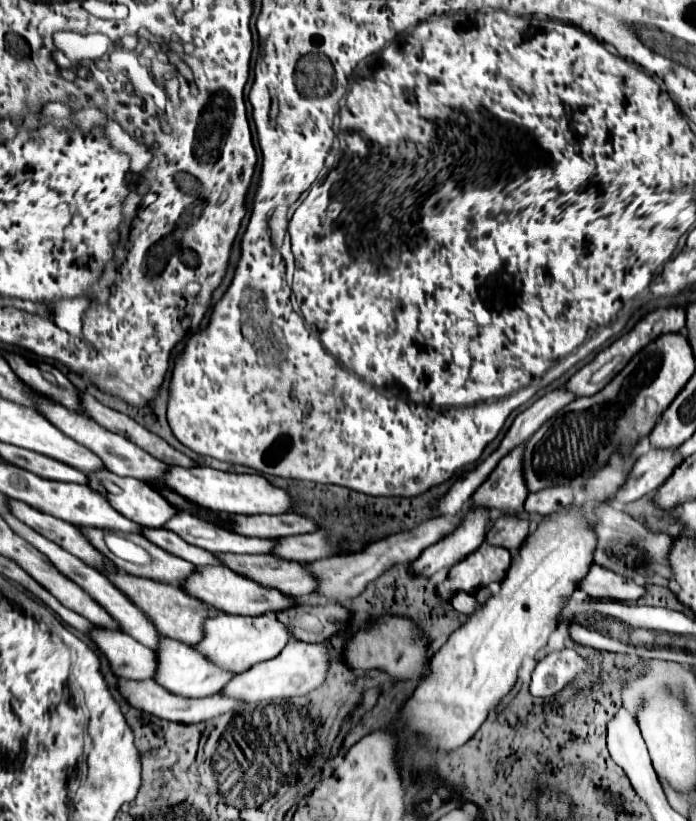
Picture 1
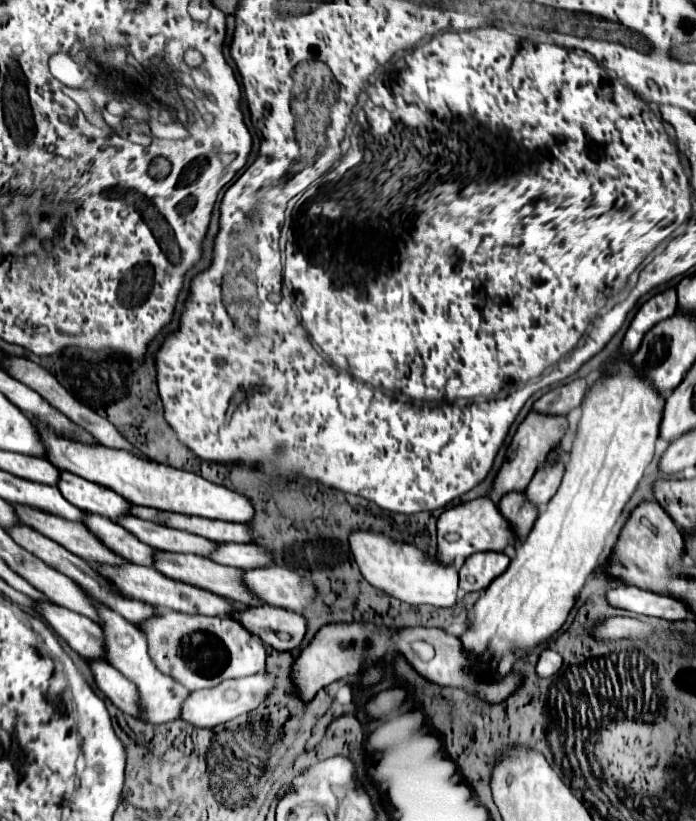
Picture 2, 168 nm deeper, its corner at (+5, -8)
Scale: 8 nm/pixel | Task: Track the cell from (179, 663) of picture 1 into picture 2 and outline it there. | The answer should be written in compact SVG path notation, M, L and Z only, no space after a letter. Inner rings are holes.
M100 607L100 615L104 615L104 633L106 633L106 657L108 663L112 667L116 667L120 673L124 673L128 679L132 679L132 683L136 683L138 691L140 691L140 699L144 699L144 711L148 711L148 715L144 715L142 721L146 723L166 723L166 721L174 721L180 717L182 713L182 705L188 699L190 691L174 681L170 675L162 673L156 663L152 661L150 653L148 653L148 639L146 635L138 629L132 627L132 623L128 623L126 619L120 619L120 615L116 615L114 611L108 611L106 607Z

